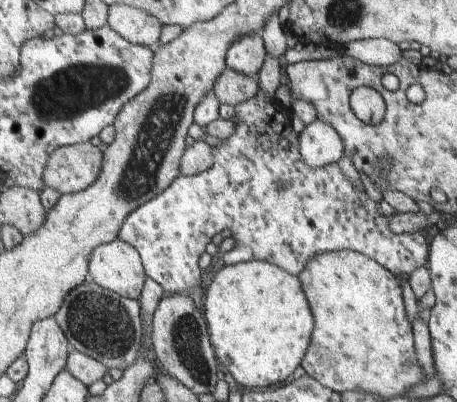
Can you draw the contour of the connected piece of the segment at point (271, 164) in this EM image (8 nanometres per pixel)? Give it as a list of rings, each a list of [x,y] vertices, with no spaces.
[[[260,92],[257,97],[251,99],[249,102],[243,102],[241,106],[237,106],[236,108],[237,130],[235,130],[235,134],[213,149],[216,155],[215,164],[202,174],[192,176],[181,174],[180,177],[173,182],[173,185],[169,186],[168,190],[165,190],[165,193],[159,194],[156,198],[151,198],[150,202],[137,208],[137,210],[128,217],[128,221],[125,222],[125,225],[120,231],[118,239],[135,246],[137,250],[140,251],[146,274],[163,288],[165,295],[189,294],[189,296],[195,300],[197,308],[203,310],[206,292],[203,286],[204,272],[199,268],[199,258],[203,256],[204,249],[207,248],[207,244],[211,243],[213,236],[217,236],[217,234],[220,234],[223,230],[230,230],[231,237],[235,242],[233,250],[229,250],[229,252],[225,252],[222,255],[222,261],[226,266],[259,260],[277,264],[277,266],[281,266],[283,270],[287,270],[291,272],[291,274],[299,275],[307,268],[309,262],[311,262],[317,254],[355,250],[360,254],[368,255],[369,258],[376,259],[381,266],[385,266],[385,268],[391,270],[393,274],[397,276],[397,279],[401,278],[401,284],[403,284],[403,282],[409,283],[411,274],[413,274],[417,268],[421,268],[421,266],[427,267],[430,248],[428,238],[423,238],[423,234],[409,234],[409,236],[407,236],[407,234],[401,234],[401,236],[399,236],[399,234],[392,232],[392,228],[389,226],[390,216],[385,216],[385,214],[381,212],[380,202],[375,203],[375,200],[371,200],[365,190],[355,188],[353,182],[343,174],[343,170],[339,168],[339,164],[333,163],[321,168],[312,168],[301,158],[300,134],[297,134],[297,132],[293,130],[293,126],[291,126],[292,120],[289,120],[289,116],[284,116],[287,112],[289,112],[289,109],[284,108],[279,100],[269,96],[267,92]]]

